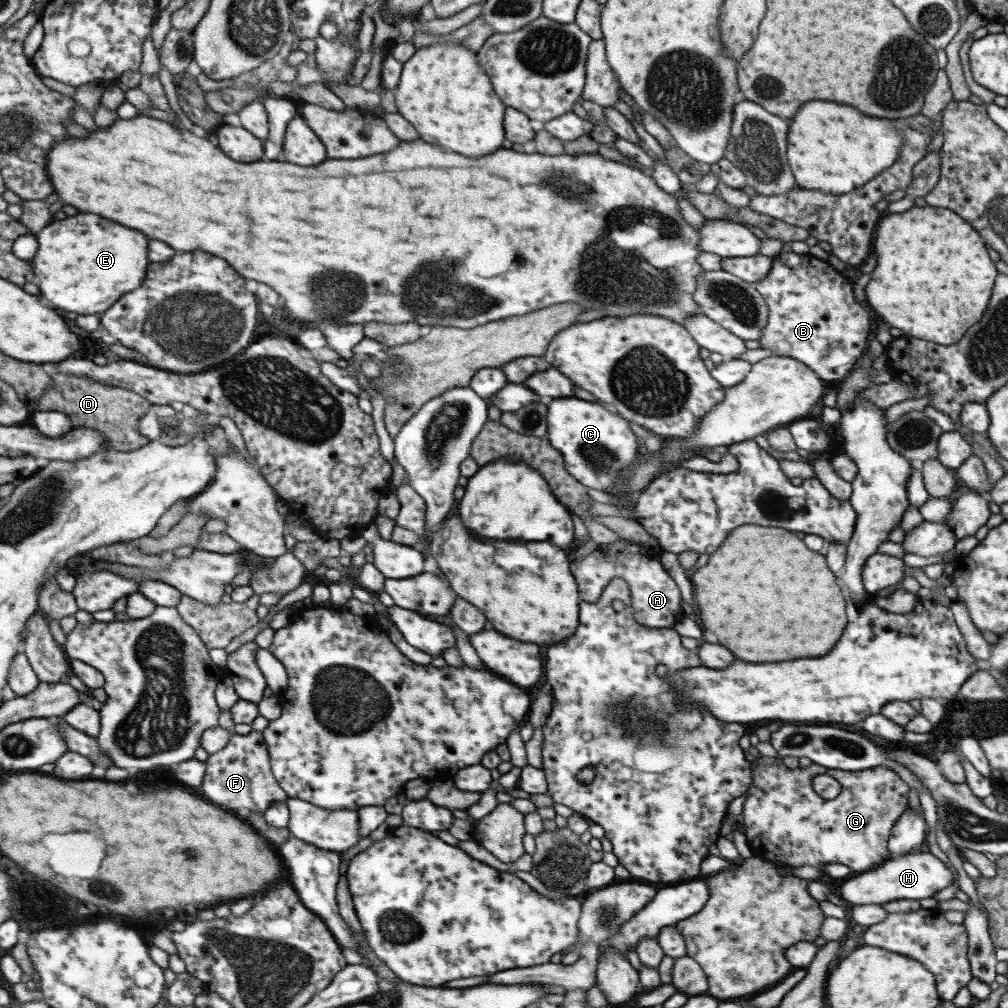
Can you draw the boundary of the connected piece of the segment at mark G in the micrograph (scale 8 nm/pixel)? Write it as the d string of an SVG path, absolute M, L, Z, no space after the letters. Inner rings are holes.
M755 757L749 762L751 784L744 792L743 834L753 857L761 857L767 862L781 862L781 866L815 866L837 862L857 874L875 869L883 861L891 858L886 842L893 824L907 810L907 791L910 788L894 770L889 767L873 767L860 771L842 771L810 764L809 767L788 769L779 758ZM817 774L828 774L839 782L841 789L837 797L826 800L811 789L811 779Z

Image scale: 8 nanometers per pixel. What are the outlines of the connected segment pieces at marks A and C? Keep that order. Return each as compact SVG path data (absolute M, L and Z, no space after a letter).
M617 539L611 543L598 545L591 554L585 556L580 562L575 561L572 547L571 568L577 582L577 592L580 601L585 603L597 603L601 592L613 579L623 579L629 588L630 607L632 617L643 626L649 628L672 628L679 620L683 619L683 612L679 606L682 601L679 588L669 573L663 569L660 562L660 552L653 549L644 549L640 544L629 543L623 539Z
M557 398L549 402L545 437L555 450L559 450L564 469L579 484L593 490L613 494L617 482L629 475L629 469L636 462L637 440L629 424L593 402L577 398Z

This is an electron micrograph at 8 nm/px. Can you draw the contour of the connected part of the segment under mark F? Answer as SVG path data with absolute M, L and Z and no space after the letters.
M250 730L246 735L233 732L227 744L219 752L209 754L204 763L204 775L199 786L201 794L209 802L219 804L223 810L245 810L263 814L273 802L287 802L286 792L270 771L268 752L261 732Z

